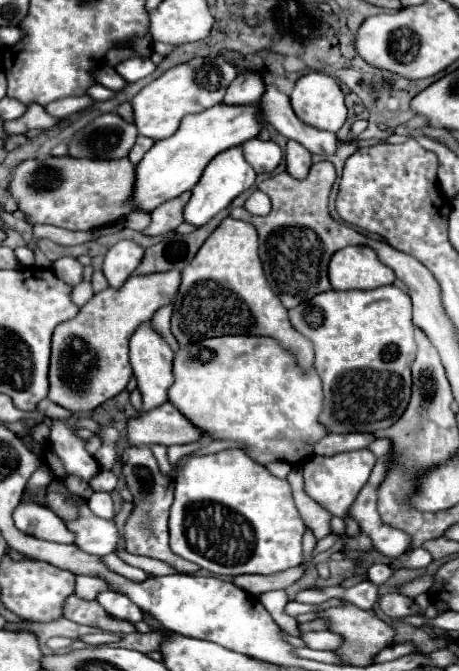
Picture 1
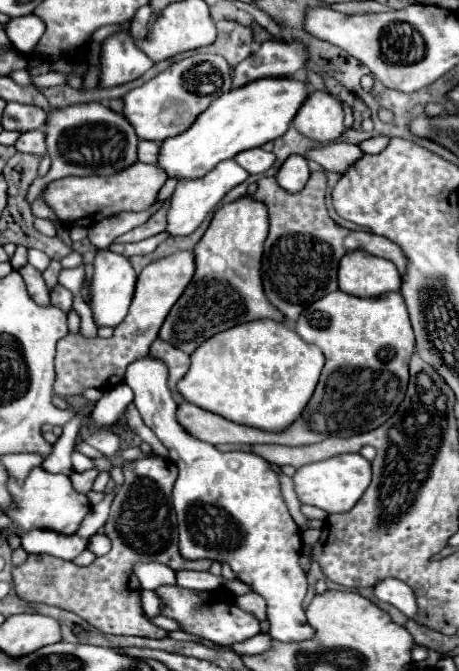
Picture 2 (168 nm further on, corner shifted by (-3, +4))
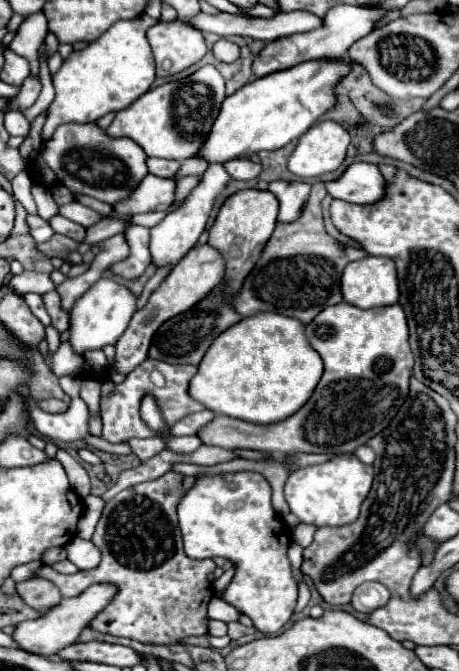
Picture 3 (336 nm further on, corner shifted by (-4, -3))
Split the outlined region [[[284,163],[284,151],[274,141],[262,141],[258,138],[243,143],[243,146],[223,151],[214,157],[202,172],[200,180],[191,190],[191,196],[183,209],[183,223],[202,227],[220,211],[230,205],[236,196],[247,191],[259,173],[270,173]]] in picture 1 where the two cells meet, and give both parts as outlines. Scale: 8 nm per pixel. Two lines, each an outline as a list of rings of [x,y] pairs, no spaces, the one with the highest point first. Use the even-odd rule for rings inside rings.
[[[258,138],[243,143],[244,159],[256,174],[270,173],[284,163],[284,151],[274,141],[262,141]]]
[[[242,146],[223,151],[214,157],[202,172],[200,180],[191,190],[191,196],[183,209],[183,223],[202,227],[214,218],[220,211],[230,205],[236,196],[247,191],[256,179],[256,172],[251,170],[251,165],[244,159]]]

